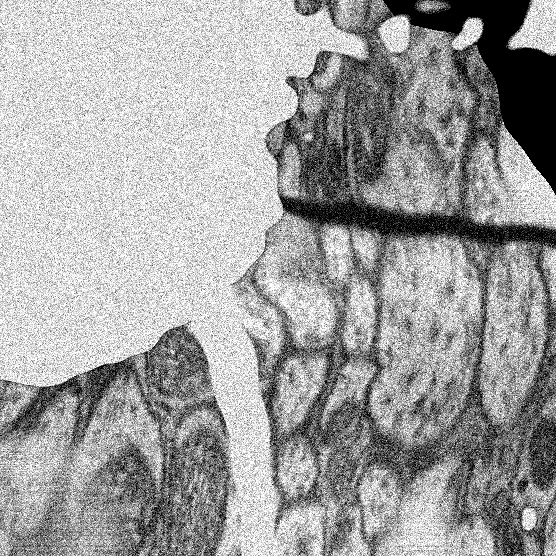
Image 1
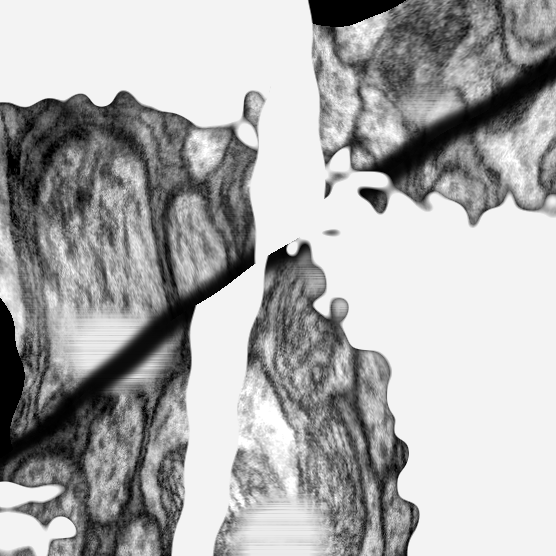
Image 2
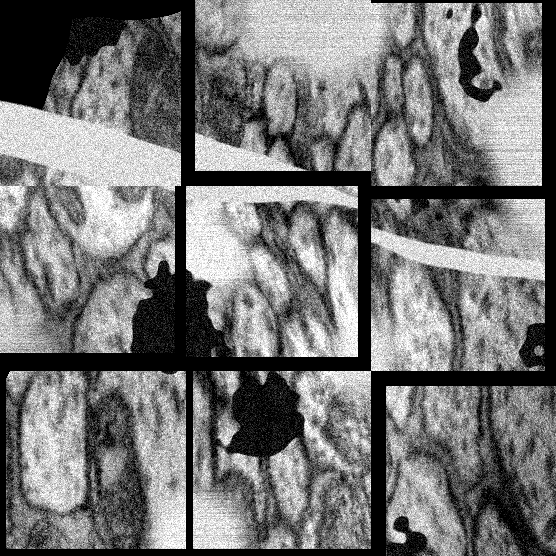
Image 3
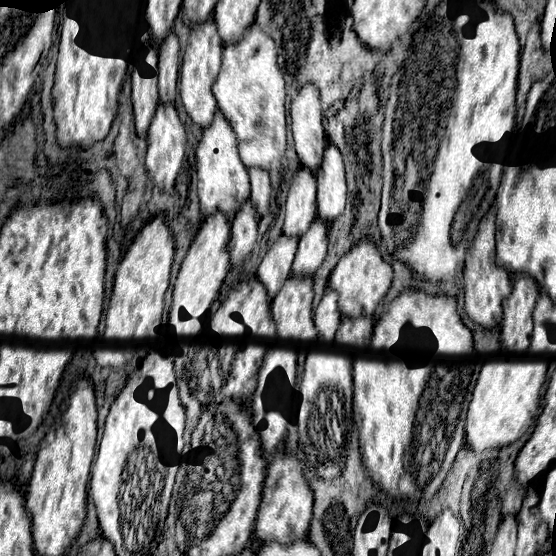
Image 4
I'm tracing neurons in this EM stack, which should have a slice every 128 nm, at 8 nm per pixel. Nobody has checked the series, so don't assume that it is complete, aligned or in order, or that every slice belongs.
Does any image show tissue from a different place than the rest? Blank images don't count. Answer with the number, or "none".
none

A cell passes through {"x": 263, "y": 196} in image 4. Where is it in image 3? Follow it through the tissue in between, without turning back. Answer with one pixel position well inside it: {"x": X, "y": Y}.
{"x": 323, "y": 154}

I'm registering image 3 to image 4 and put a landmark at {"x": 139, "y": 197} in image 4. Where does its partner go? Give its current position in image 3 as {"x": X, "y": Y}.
{"x": 425, "y": 226}

